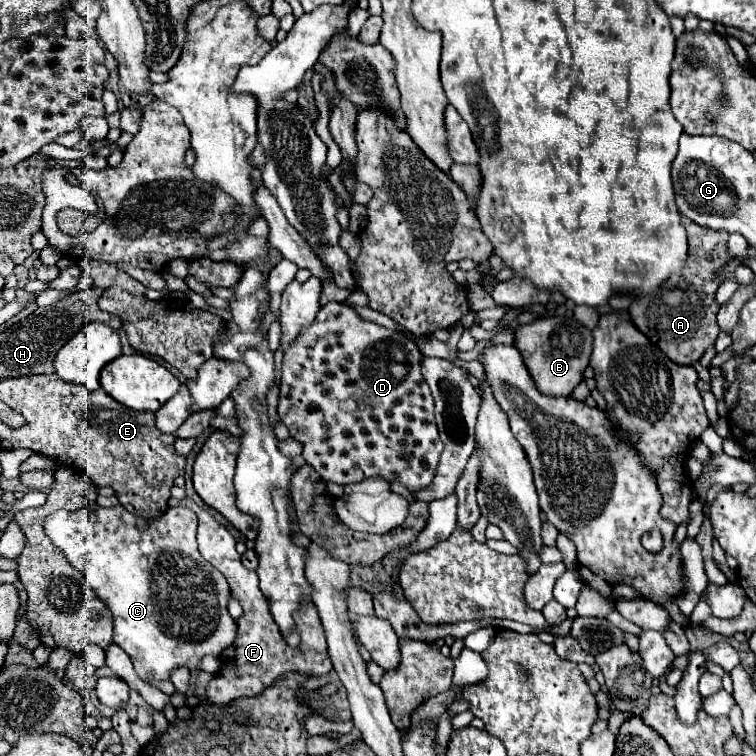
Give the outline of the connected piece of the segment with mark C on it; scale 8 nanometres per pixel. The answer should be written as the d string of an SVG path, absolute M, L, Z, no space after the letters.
M81 507L73 512L58 510L45 518L43 529L53 545L63 551L67 561L85 575L87 585L113 611L113 643L131 657L141 679L147 679L149 675L155 679L169 679L169 673L175 667L197 669L203 655L219 655L233 643L237 623L227 613L229 585L223 573L201 557L195 541L197 517L191 509L169 507L151 523L127 513L125 507Z

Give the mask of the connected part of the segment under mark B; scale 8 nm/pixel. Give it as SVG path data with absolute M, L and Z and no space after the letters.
M541 317L541 319L533 321L531 325L519 325L515 329L515 347L521 353L537 389L541 389L541 393L551 395L551 397L567 397L583 381L583 371L589 365L589 357L591 357L593 335L575 317Z

